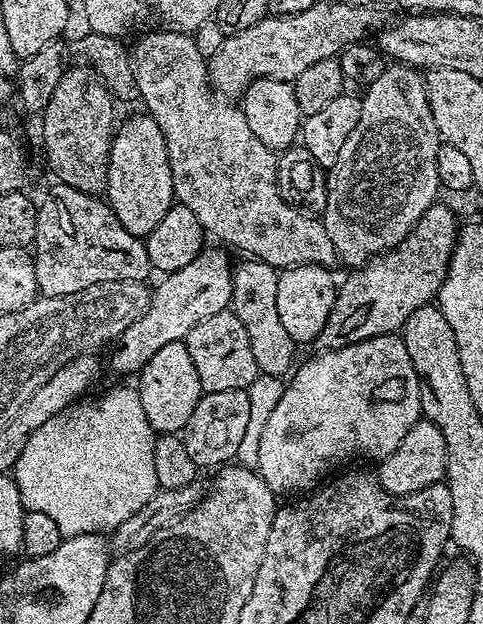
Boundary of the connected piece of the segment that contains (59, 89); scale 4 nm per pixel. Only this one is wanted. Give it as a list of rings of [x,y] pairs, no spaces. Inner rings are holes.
[[[78,62],[75,68],[67,67],[63,71],[60,82],[56,82],[56,91],[48,98],[48,106],[44,106],[40,114],[42,144],[57,183],[67,184],[90,196],[101,197],[105,193],[110,143],[116,131],[114,107],[114,97],[89,64]]]

